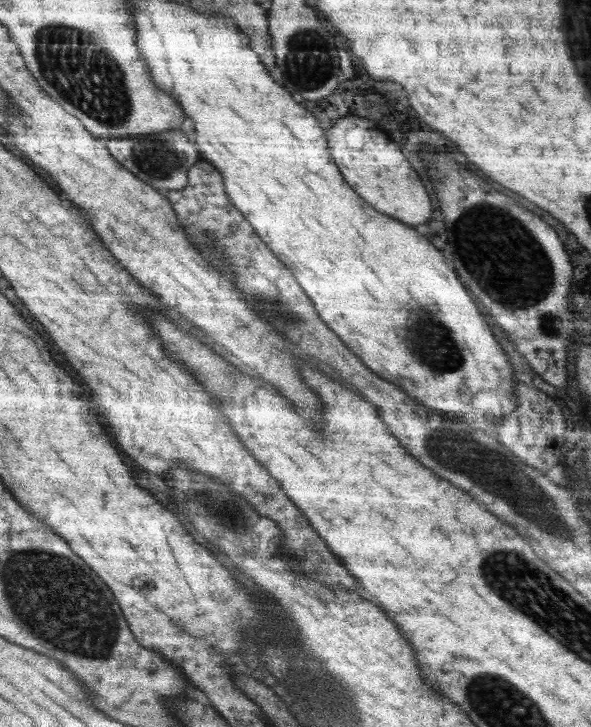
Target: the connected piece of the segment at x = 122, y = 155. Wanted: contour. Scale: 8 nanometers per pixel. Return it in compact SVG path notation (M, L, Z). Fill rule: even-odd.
M182 130L148 134L148 136L108 138L106 147L124 168L135 173L140 180L148 183L150 188L163 195L184 189L187 185L188 169L202 158L196 144L190 142Z

